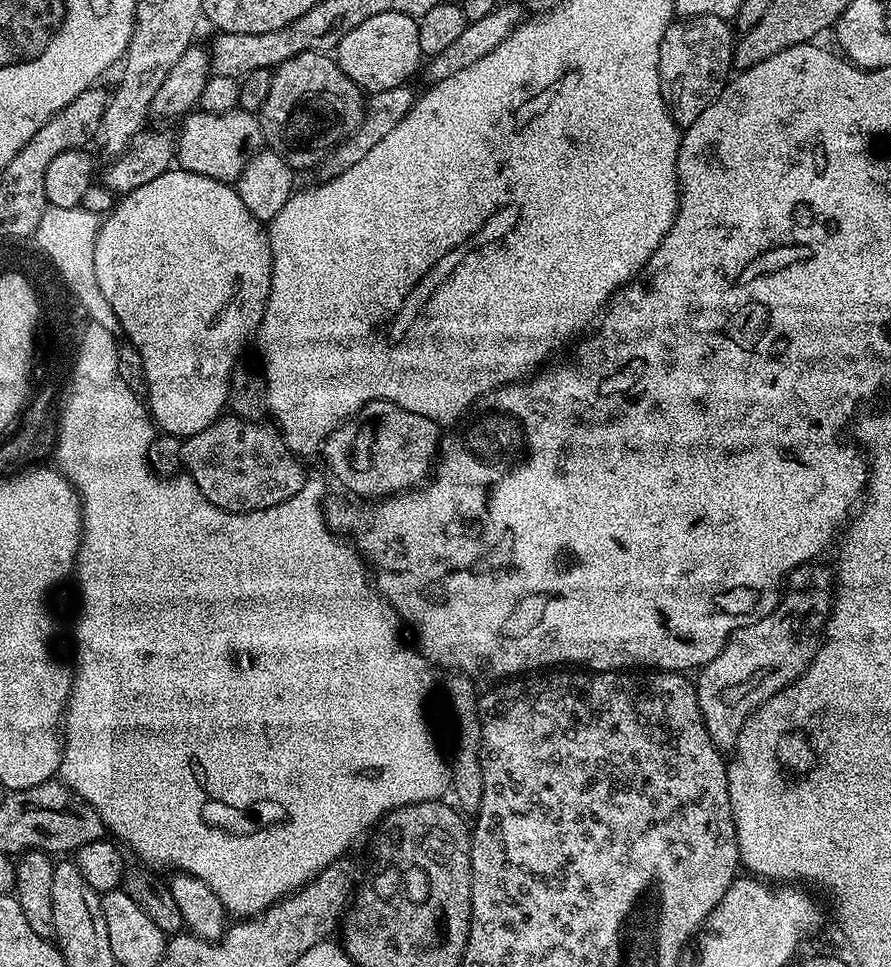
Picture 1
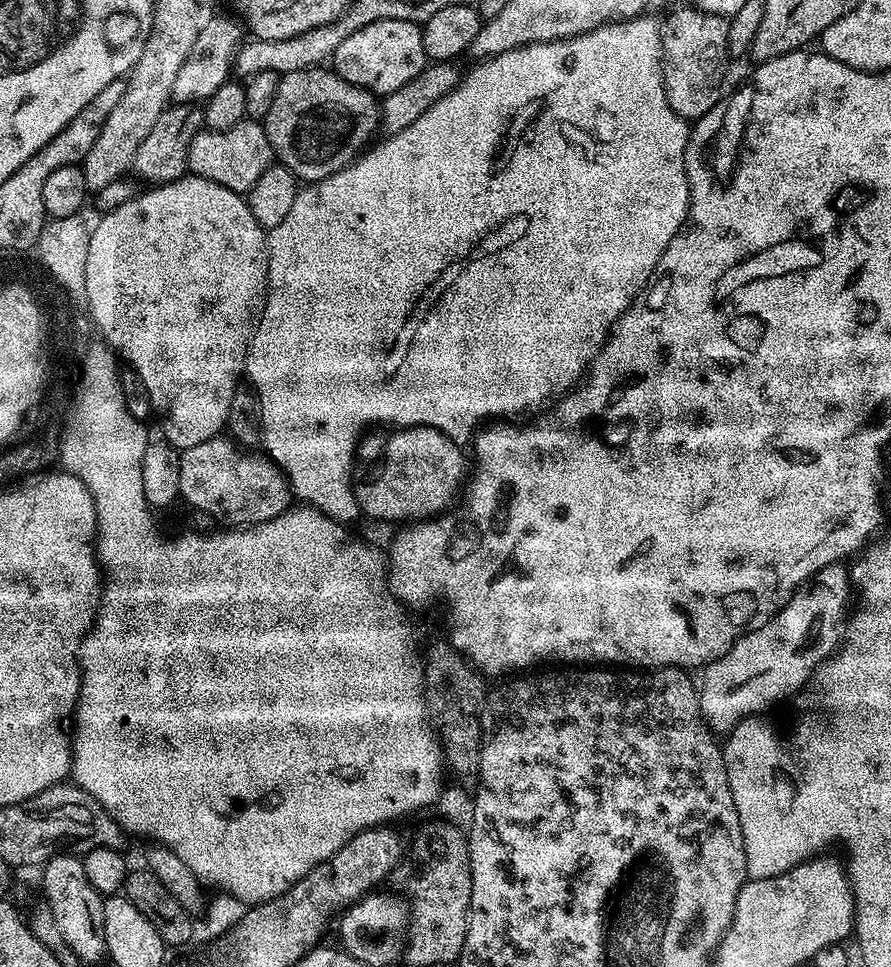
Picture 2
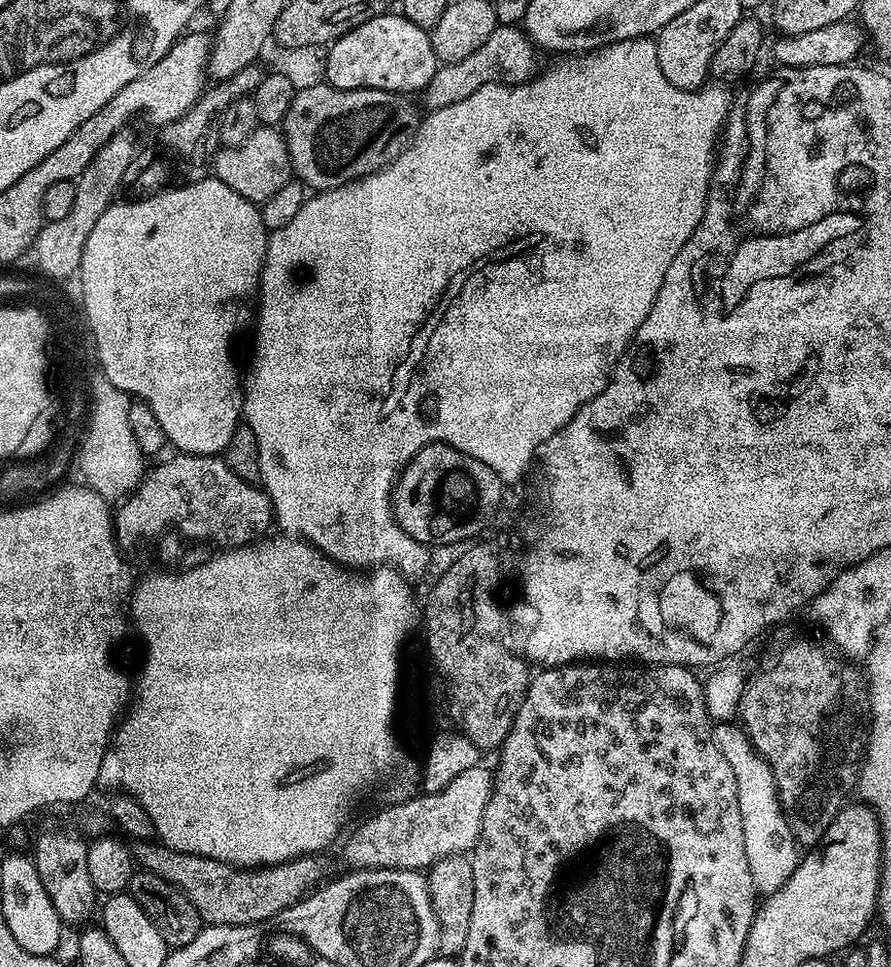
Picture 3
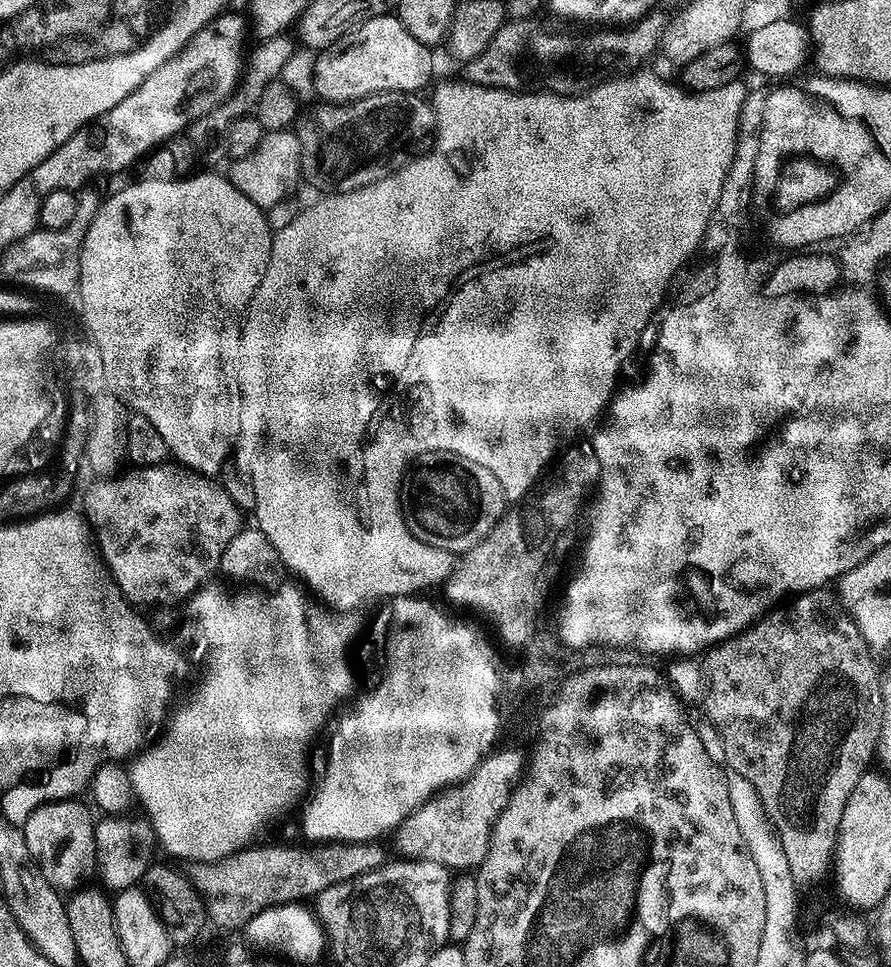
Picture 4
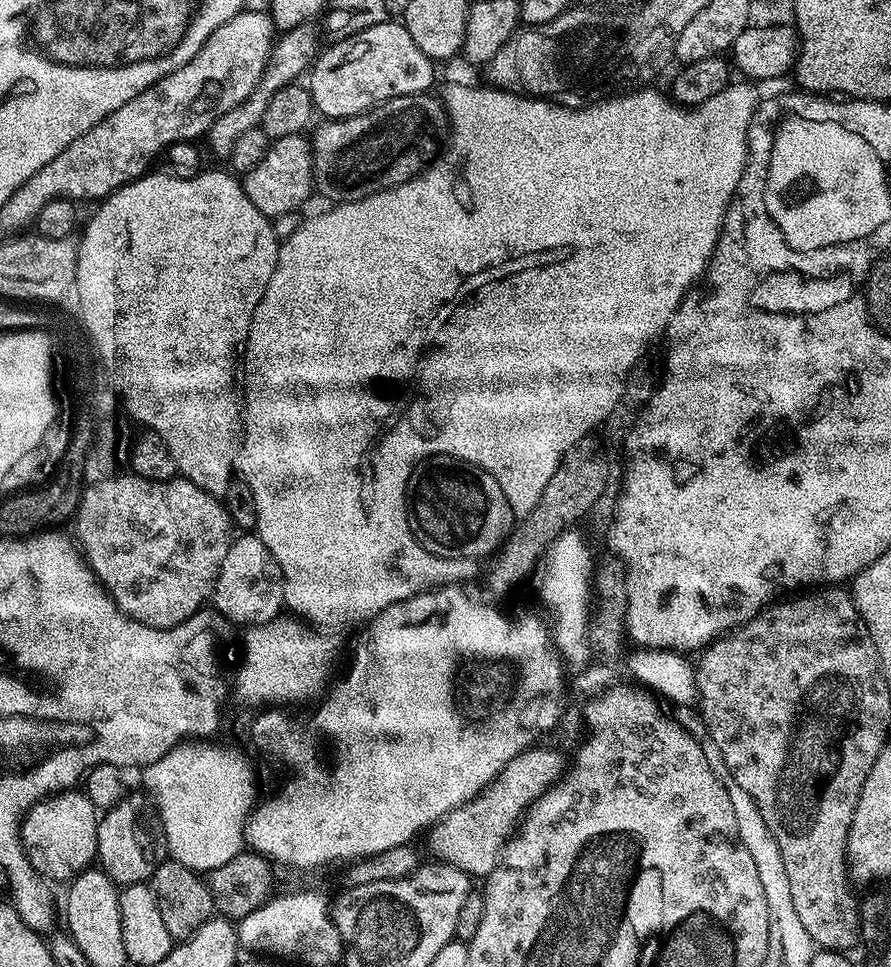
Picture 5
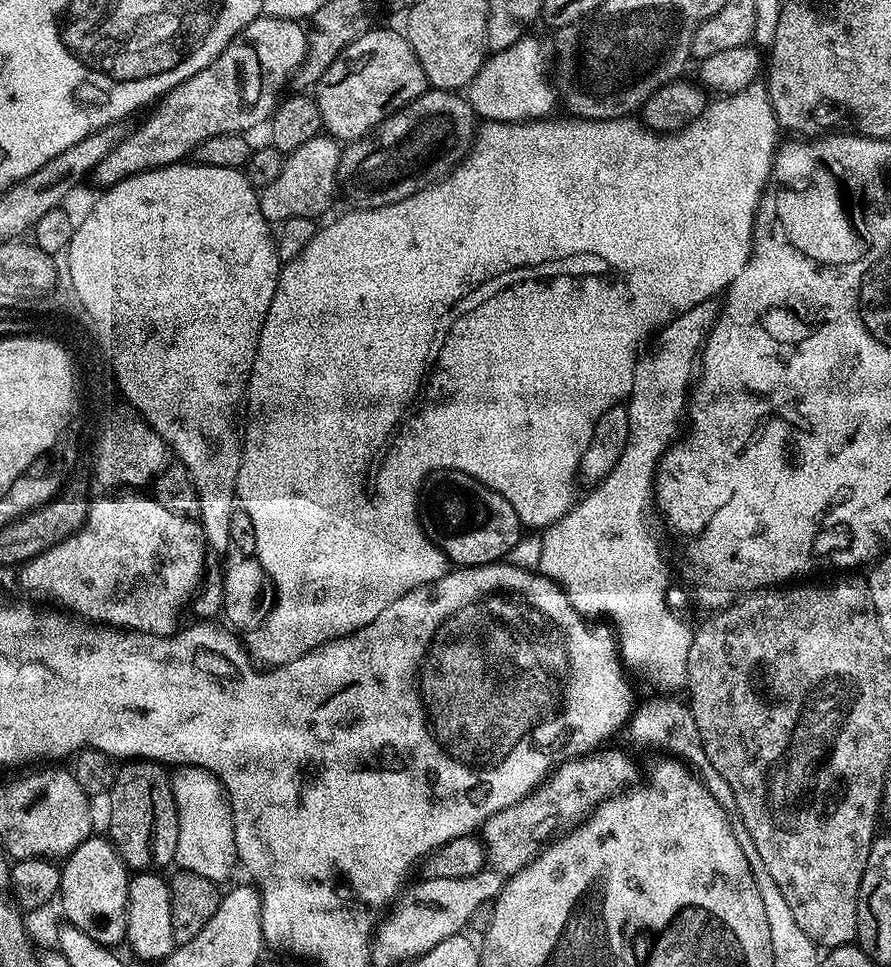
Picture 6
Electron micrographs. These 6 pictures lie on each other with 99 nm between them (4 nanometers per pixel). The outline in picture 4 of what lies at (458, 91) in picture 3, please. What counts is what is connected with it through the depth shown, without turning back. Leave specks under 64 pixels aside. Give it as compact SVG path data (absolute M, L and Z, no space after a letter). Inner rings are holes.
M654 10L643 17L627 30L596 30L593 36L583 36L576 34L573 40L564 40L565 31L558 30L550 34L544 28L539 28L536 20L508 20L494 34L490 46L478 54L478 58L467 61L468 76L467 83L486 86L487 88L503 88L506 92L539 92L543 86L547 86L549 91L558 88L562 94L567 93L569 89L573 93L579 94L589 86L597 82L611 80L617 75L618 70L636 70L641 67L640 64L652 51L661 47L664 31L668 25L669 17L663 16L660 10Z

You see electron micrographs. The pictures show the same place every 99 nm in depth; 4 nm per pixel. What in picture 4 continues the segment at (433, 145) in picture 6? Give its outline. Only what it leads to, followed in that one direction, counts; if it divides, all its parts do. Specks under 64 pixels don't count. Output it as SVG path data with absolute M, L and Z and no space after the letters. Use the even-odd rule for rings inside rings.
M379 92L378 94L374 94L373 96L367 96L366 98L362 98L361 100L352 100L348 104L329 104L327 102L320 102L317 103L318 105L317 108L312 108L309 110L309 112L307 109L307 111L305 111L303 115L301 115L299 119L297 119L294 125L294 131L296 133L296 137L298 138L298 142L300 143L300 171L302 173L303 179L305 181L309 180L309 182L312 183L313 186L317 188L318 190L317 193L320 194L331 194L334 192L349 192L350 190L358 190L362 186L370 186L374 182L378 182L382 178L386 178L390 174L394 174L397 170L401 168L401 166L407 164L409 160L415 160L417 156L422 156L424 155L425 152L429 152L436 139L436 112L435 110L433 110L431 103L429 103L429 101L425 99L425 97L423 100L422 97L423 95L414 92Z

